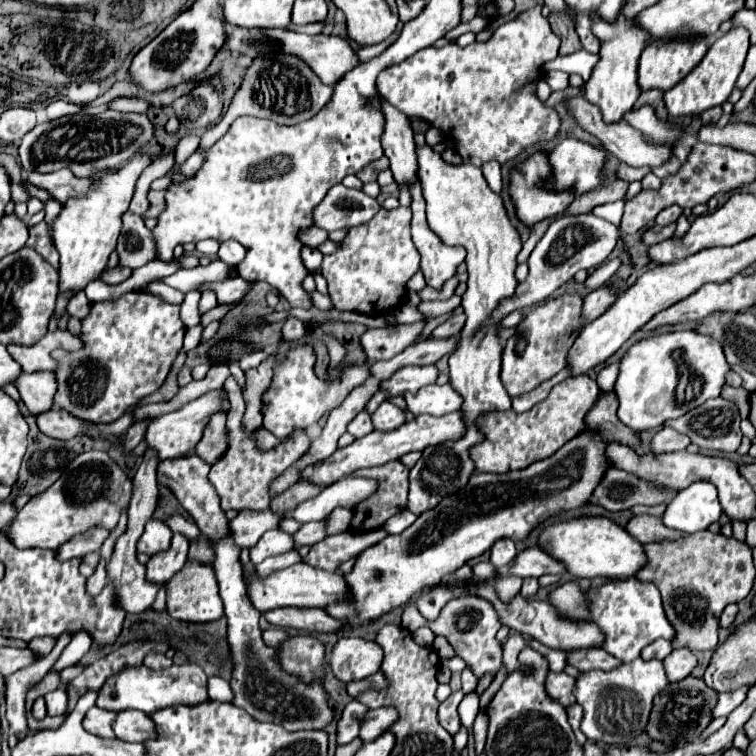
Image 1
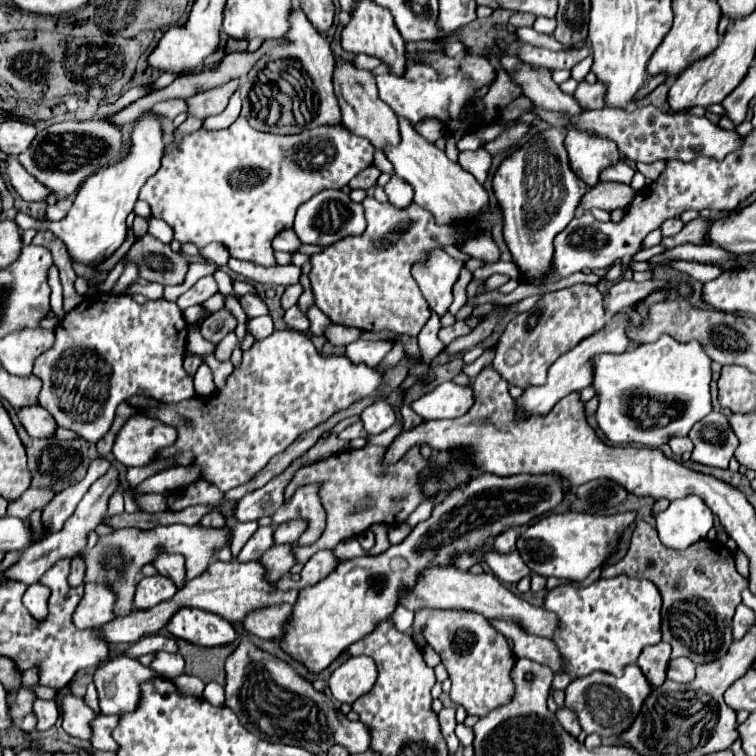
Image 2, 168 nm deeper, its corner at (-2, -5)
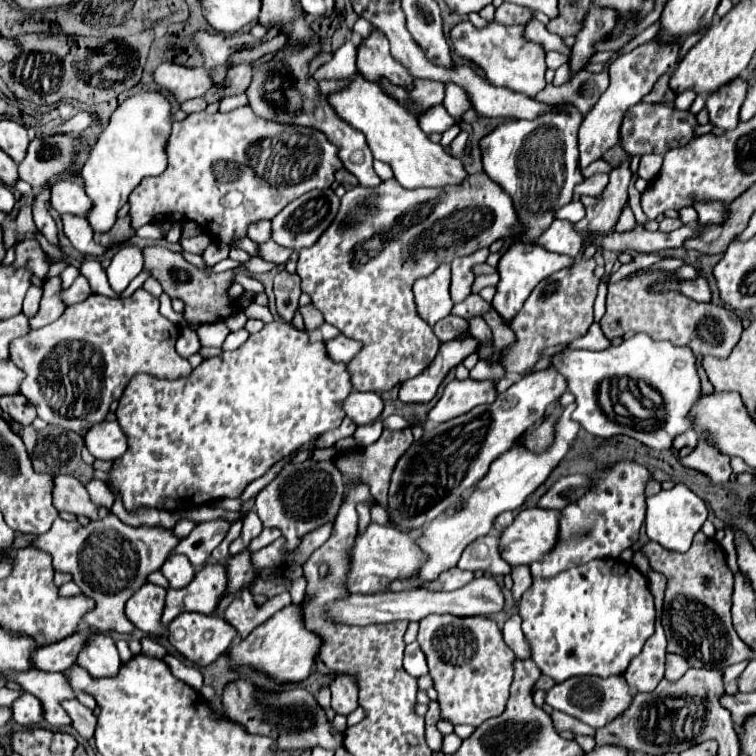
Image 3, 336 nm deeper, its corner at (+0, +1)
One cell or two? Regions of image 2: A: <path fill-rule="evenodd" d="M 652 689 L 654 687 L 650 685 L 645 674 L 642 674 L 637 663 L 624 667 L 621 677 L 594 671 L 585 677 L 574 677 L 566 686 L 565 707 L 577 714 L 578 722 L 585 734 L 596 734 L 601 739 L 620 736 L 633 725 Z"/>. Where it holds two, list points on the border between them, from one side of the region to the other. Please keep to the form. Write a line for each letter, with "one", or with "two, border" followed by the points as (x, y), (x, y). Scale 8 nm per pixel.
A: one

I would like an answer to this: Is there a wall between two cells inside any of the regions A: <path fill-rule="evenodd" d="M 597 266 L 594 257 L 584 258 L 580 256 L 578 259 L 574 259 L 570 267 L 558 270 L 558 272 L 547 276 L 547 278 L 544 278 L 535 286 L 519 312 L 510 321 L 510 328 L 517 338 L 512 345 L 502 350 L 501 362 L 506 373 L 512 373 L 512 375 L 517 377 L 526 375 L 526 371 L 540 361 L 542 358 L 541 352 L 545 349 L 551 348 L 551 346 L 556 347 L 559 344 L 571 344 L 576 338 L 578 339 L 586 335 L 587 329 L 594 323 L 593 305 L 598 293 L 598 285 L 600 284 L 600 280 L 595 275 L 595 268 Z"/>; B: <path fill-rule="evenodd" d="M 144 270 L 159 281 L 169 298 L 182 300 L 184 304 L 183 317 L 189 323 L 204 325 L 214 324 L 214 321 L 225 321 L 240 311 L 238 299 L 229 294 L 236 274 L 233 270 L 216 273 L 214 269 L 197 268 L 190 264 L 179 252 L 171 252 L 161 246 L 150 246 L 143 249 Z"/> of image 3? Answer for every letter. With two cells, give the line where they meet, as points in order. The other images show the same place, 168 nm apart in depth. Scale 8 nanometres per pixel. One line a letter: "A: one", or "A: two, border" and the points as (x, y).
A: one
B: one

